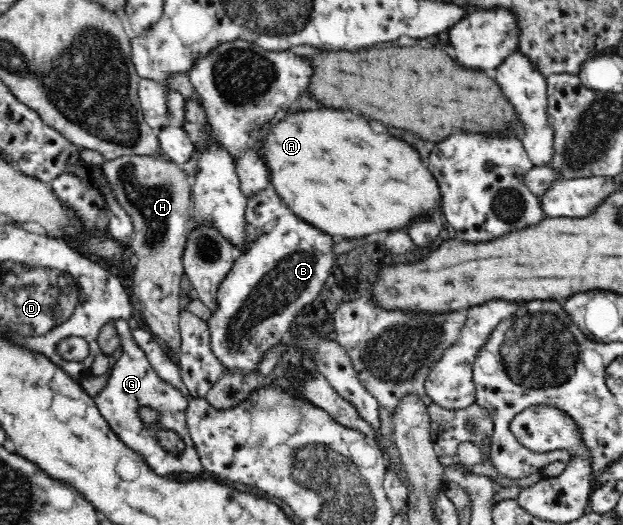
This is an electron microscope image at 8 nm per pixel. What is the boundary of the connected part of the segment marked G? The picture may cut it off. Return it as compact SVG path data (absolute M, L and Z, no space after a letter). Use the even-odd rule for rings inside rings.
M119 319L111 323L120 338L123 355L109 371L105 388L93 398L97 409L119 440L132 451L139 453L157 475L198 477L204 469L186 424L187 397L157 376L145 353L135 344L127 321ZM141 408L157 411L153 427L146 427L140 416ZM161 430L173 431L183 440L185 448L179 453L179 459L176 456L169 456L167 450L158 442L158 433Z

